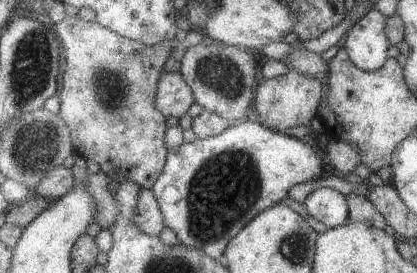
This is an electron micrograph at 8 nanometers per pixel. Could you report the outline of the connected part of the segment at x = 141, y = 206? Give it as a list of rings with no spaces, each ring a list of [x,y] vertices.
[[[143,190],[140,194],[134,223],[142,233],[151,236],[159,236],[159,233],[166,228],[166,219],[152,190]]]

